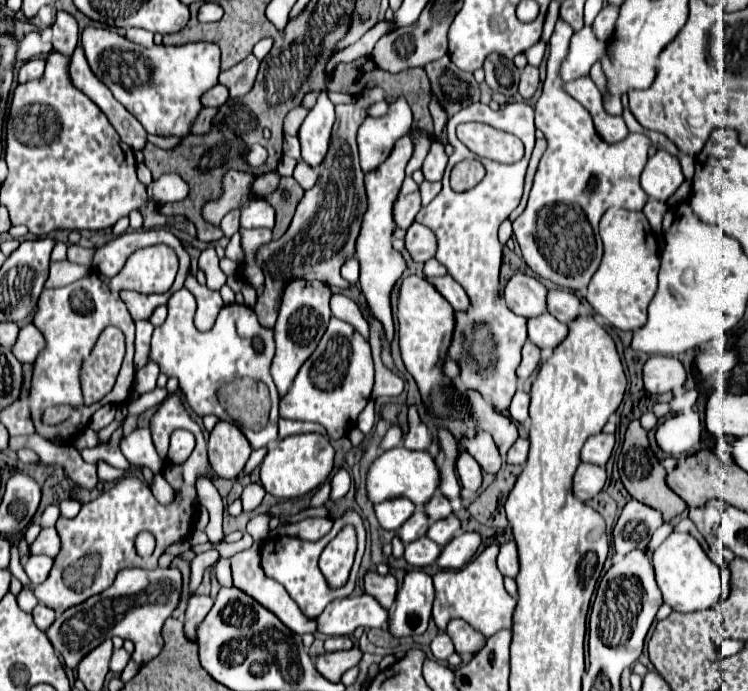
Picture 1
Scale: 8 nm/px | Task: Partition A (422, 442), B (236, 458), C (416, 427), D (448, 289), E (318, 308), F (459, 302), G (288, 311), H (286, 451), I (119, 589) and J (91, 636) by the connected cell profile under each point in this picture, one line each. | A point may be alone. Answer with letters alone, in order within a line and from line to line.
A C
B
D F
E G
H
I J

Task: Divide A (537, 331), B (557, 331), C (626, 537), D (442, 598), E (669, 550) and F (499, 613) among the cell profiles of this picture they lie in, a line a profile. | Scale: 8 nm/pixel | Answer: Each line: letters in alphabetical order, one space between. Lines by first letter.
A B
C
D F
E

